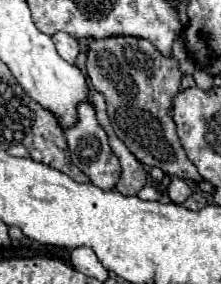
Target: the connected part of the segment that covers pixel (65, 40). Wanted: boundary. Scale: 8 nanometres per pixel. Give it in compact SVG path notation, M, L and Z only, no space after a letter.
M56 32L54 36L52 36L52 40L54 40L54 44L56 44L56 50L58 50L58 54L66 60L66 62L76 62L76 56L78 56L78 52L80 52L80 48L78 48L78 42L70 36L70 34L66 34L66 32Z

